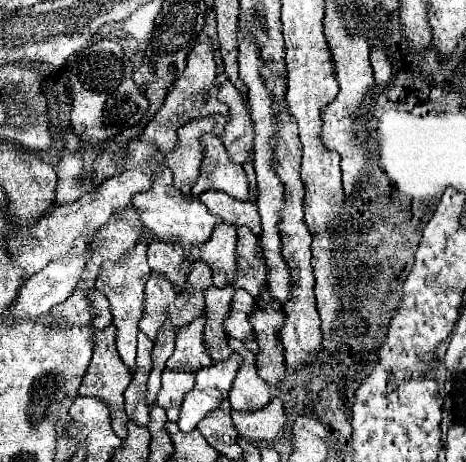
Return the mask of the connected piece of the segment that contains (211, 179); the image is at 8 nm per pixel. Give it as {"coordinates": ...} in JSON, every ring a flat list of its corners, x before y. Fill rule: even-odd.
{"coordinates":[[207,134,203,138,203,144,205,166,201,166,201,176,191,190,192,195,198,197,207,190,221,190,237,200,255,200,259,196,259,190,251,190,243,166,231,162,221,140,213,134]]}

